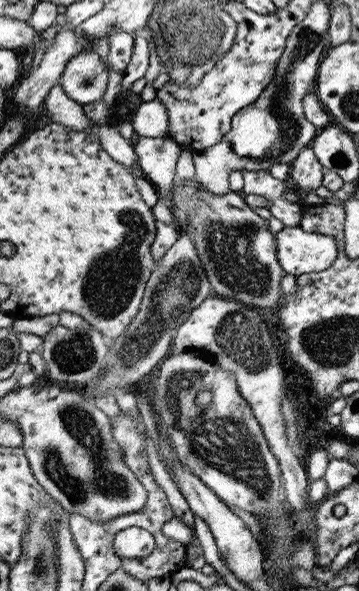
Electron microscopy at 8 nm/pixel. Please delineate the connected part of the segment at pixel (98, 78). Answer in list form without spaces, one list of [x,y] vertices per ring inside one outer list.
[[[94,51],[79,52],[64,67],[59,78],[62,92],[74,104],[84,106],[101,99],[108,70]]]

